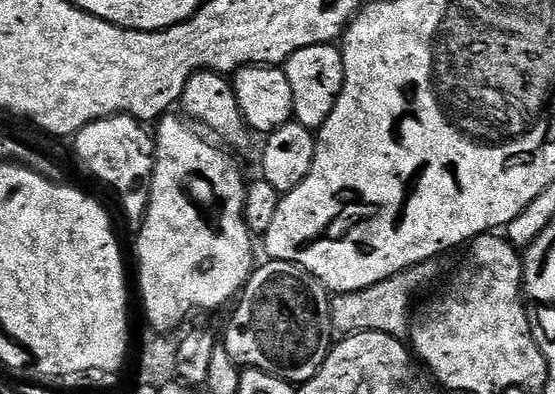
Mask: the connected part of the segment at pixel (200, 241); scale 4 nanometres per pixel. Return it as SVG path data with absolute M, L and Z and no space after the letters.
M163 116L156 125L158 133L154 137L150 201L146 205L146 217L137 230L138 289L142 292L142 309L146 312L149 328L165 335L181 330L182 320L197 309L229 306L246 288L256 268L255 238L244 219L247 178L242 178L241 167L225 153L225 148L219 147L213 140L205 141L193 124L187 123L181 116L174 116Z

